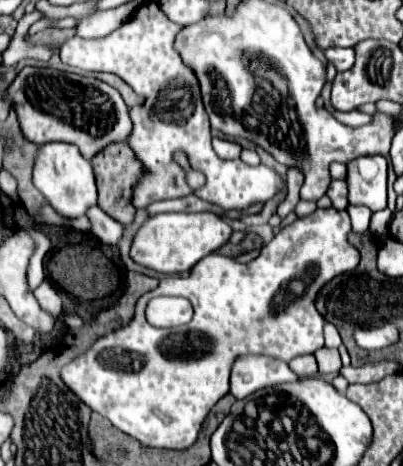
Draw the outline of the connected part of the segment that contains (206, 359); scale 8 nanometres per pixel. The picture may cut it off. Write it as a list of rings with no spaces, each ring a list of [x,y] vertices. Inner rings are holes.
[[[333,206],[325,209],[318,208],[313,214],[305,218],[298,218],[292,224],[282,228],[273,240],[261,248],[259,256],[253,258],[251,262],[241,264],[241,262],[237,262],[235,258],[229,258],[229,256],[209,254],[203,260],[199,260],[199,264],[193,266],[193,270],[191,270],[189,276],[165,276],[155,290],[151,290],[151,292],[147,292],[147,294],[143,294],[139,298],[137,308],[135,308],[135,318],[133,318],[133,322],[129,326],[125,326],[121,330],[115,330],[115,332],[99,338],[83,356],[77,356],[73,362],[69,362],[67,366],[63,366],[63,370],[61,370],[63,382],[93,412],[99,412],[101,416],[105,416],[115,428],[119,428],[121,432],[133,436],[143,446],[149,446],[149,448],[169,448],[169,450],[185,450],[185,448],[193,446],[195,440],[197,440],[197,436],[199,436],[199,430],[201,430],[201,424],[203,424],[205,416],[229,392],[229,374],[231,374],[231,366],[233,366],[233,362],[237,358],[247,356],[247,354],[261,354],[261,356],[269,356],[269,358],[277,358],[277,360],[289,362],[295,356],[313,354],[315,350],[323,348],[323,326],[325,326],[325,318],[315,310],[315,296],[317,296],[317,290],[323,284],[327,284],[333,276],[357,268],[357,264],[359,264],[359,250],[349,242],[349,238],[347,238],[349,234],[351,234],[351,220],[349,220],[347,210],[337,210]],[[155,296],[183,296],[183,298],[187,298],[193,304],[193,310],[195,310],[193,322],[189,322],[185,326],[177,326],[177,328],[155,328],[155,326],[151,326],[147,322],[147,318],[145,318],[145,306]]]

